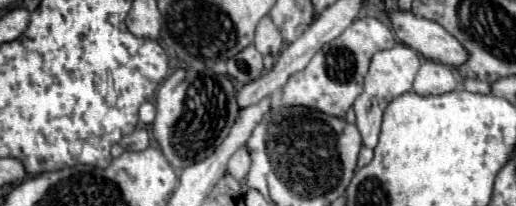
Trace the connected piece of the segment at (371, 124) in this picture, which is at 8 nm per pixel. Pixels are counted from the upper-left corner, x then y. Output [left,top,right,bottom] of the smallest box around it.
[355,43,421,147]

